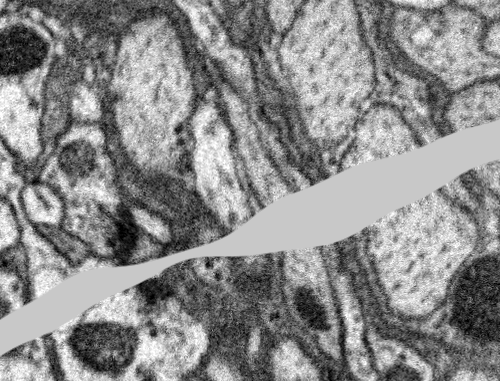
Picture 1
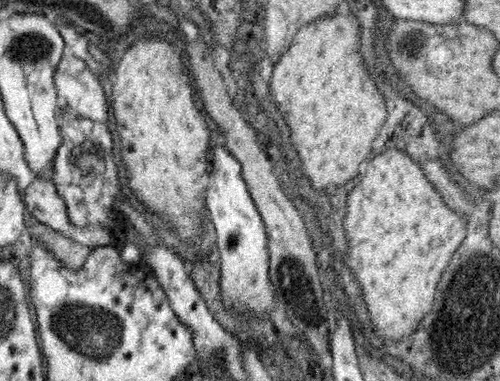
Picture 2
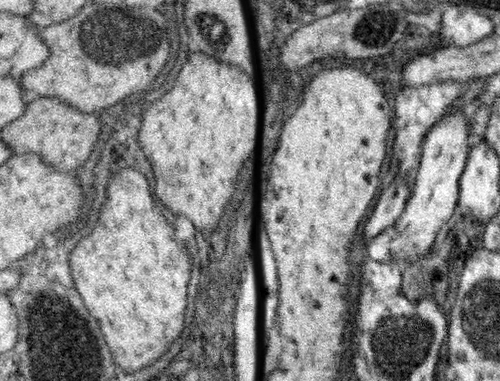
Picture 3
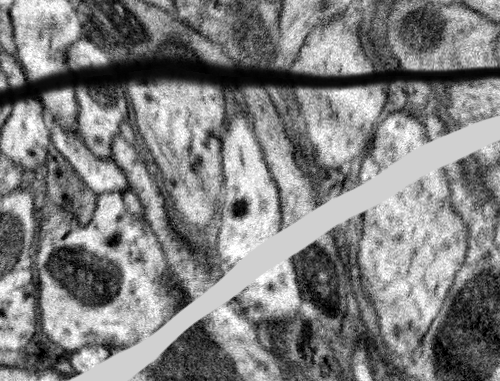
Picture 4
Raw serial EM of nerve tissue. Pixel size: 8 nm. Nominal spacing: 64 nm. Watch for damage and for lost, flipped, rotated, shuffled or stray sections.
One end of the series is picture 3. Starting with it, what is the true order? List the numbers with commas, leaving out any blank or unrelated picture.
3, 4, 2, 1

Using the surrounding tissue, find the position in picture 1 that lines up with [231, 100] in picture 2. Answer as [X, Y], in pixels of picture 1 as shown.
[227, 78]

